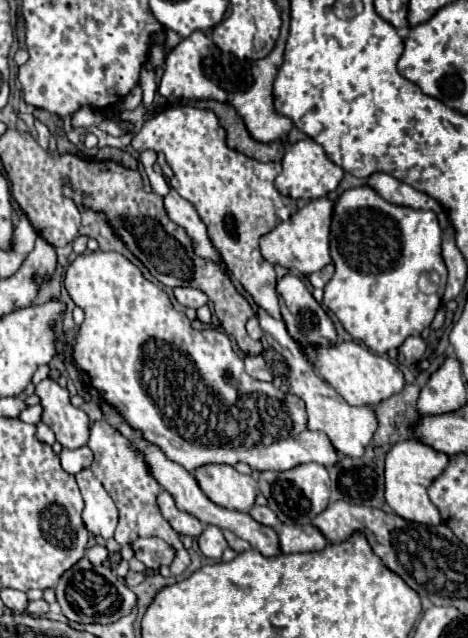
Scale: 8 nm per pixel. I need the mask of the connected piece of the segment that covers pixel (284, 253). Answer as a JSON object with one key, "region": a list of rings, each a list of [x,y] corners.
{"region":[[[320,198],[308,202],[304,208],[300,208],[296,214],[292,214],[288,220],[282,220],[266,232],[260,238],[260,250],[262,258],[268,260],[274,266],[282,266],[292,272],[300,272],[302,276],[310,276],[312,272],[322,270],[326,264],[330,264],[330,252],[328,252],[328,218],[332,216],[332,200]]]}

